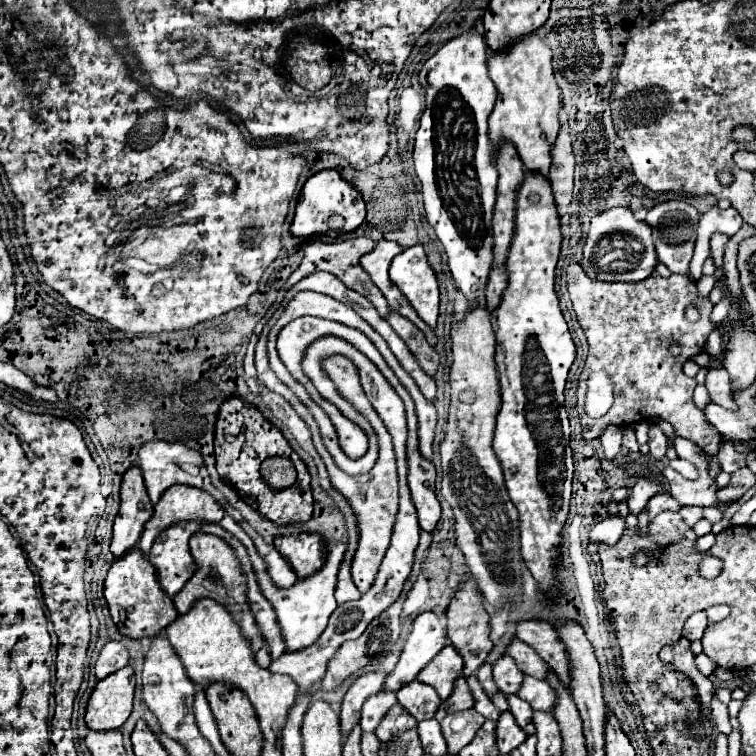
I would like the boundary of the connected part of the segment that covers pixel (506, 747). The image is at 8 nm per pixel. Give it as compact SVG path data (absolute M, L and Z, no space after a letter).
M504 711L500 715L500 719L496 721L496 745L500 749L500 753L510 753L512 749L516 749L528 735L520 729L520 725L516 725L514 717L510 711Z

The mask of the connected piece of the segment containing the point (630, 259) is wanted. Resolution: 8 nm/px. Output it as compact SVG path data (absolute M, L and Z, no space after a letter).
M614 207L604 213L598 213L592 219L590 233L584 245L582 269L590 279L596 281L624 281L636 283L646 279L656 267L656 251L652 243L652 229L644 221L636 221L628 207Z

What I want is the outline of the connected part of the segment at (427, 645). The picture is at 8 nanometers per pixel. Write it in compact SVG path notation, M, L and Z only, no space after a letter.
M432 611L420 613L414 619L414 629L402 649L400 661L394 671L386 677L384 691L398 691L406 683L414 681L416 675L442 651L446 645L446 629Z

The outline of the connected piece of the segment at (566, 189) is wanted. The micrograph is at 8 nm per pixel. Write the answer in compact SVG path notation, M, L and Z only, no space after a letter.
M566 131L566 137L556 141L552 149L552 167L548 173L554 185L554 197L556 197L556 207L560 215L564 215L568 211L568 205L572 203L574 175L576 175L576 157L570 145L570 131Z

